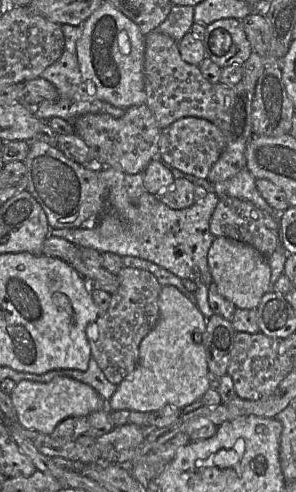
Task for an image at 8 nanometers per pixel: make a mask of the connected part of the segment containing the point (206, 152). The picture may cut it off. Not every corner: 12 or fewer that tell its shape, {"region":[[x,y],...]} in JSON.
{"region":[[184,117],[162,130],[159,157],[207,179],[225,146],[216,125]]}

